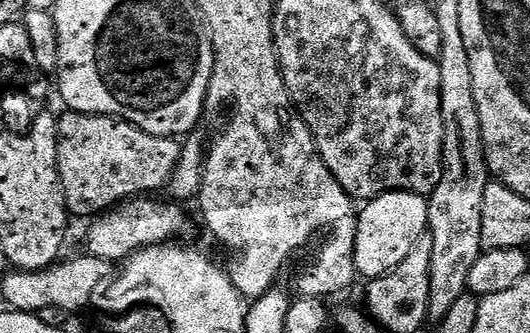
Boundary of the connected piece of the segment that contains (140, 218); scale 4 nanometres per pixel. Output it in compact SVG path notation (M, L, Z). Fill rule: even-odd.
M144 196L119 204L109 212L98 215L92 221L89 233L85 236L88 255L103 258L105 261L117 264L129 259L143 249L156 248L165 243L176 241L189 226L189 218L183 212L182 205L175 202L155 201L157 199Z

